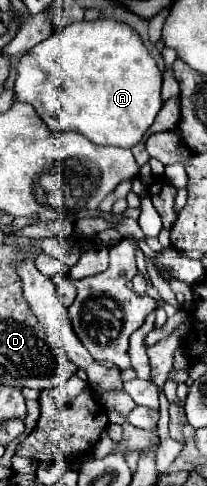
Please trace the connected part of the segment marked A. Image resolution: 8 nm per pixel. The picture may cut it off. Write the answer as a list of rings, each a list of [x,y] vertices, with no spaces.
[[[114,18],[80,20],[36,44],[18,62],[16,98],[36,108],[50,130],[76,130],[96,144],[132,148],[162,108],[162,72],[140,34]]]

